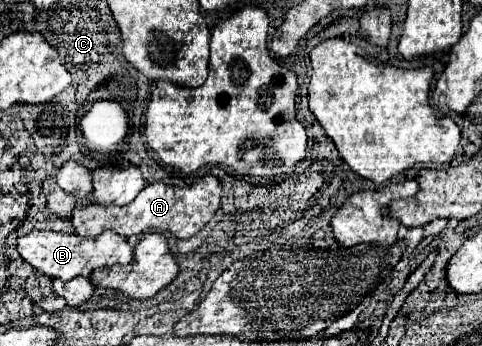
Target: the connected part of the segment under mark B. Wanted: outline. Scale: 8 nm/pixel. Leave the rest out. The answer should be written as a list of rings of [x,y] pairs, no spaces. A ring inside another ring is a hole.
[[[31,231],[17,239],[17,251],[39,273],[51,279],[59,277],[63,281],[71,281],[73,277],[79,277],[79,275],[91,277],[95,269],[113,269],[115,265],[129,271],[133,261],[133,249],[129,247],[127,239],[113,231],[105,231],[95,239],[83,239],[79,235],[65,235],[55,231]]]

